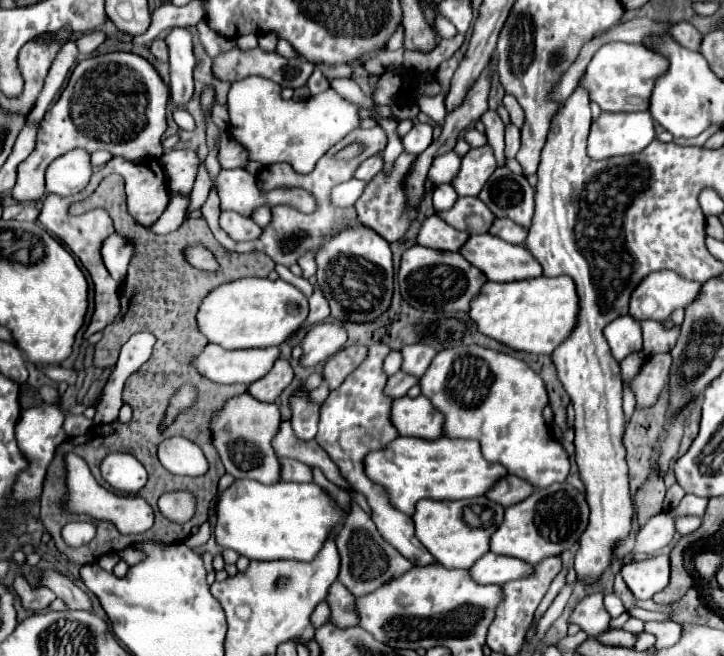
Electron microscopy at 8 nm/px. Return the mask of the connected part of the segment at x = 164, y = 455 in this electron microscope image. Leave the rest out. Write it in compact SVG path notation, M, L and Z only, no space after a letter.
M171 437L159 445L159 461L175 475L203 475L207 471L207 459L203 451L185 437Z

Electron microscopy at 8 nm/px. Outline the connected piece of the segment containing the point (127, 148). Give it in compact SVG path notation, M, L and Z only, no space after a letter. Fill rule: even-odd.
M107 53L79 61L59 101L45 113L35 151L19 163L11 197L19 203L41 199L45 195L45 169L49 163L77 147L87 153L107 149L111 155L125 159L161 157L161 137L167 129L165 105L167 87L143 57L133 53Z

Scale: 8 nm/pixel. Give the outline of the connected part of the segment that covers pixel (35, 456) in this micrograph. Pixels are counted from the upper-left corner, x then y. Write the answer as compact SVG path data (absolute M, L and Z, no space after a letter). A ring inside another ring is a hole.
M41 403L37 407L31 407L31 409L25 409L21 413L21 419L15 427L15 433L17 433L17 443L19 443L19 449L23 451L23 455L27 455L27 461L29 461L29 469L23 471L23 475L19 475L17 483L15 483L15 489L13 489L13 495L15 499L19 501L29 501L29 499L37 499L41 495L41 485L43 485L43 479L45 479L45 473L47 473L47 467L49 463L53 461L53 455L55 455L55 449L57 445L61 445L65 441L65 431L63 431L63 411L57 407L57 405L47 405L47 403Z

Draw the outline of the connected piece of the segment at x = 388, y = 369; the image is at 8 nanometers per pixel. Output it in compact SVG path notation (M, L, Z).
M391 351L383 363L383 371L387 375L395 375L399 369L401 369L401 363L403 363L403 355L401 351Z

